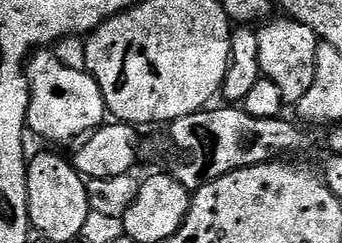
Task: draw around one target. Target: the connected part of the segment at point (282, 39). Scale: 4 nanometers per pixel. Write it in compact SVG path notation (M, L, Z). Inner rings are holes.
M280 16L266 20L257 29L259 67L262 78L275 83L275 87L279 87L279 95L283 95L286 106L296 107L303 99L303 95L307 95L307 91L311 91L311 82L315 79L319 39L315 35L315 31L311 31L311 27L307 27L307 23L298 21L296 17Z

